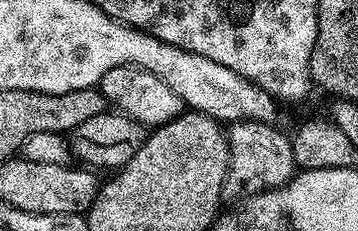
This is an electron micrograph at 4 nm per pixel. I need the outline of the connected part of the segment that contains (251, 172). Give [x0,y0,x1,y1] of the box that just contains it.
[223,120,295,199]

